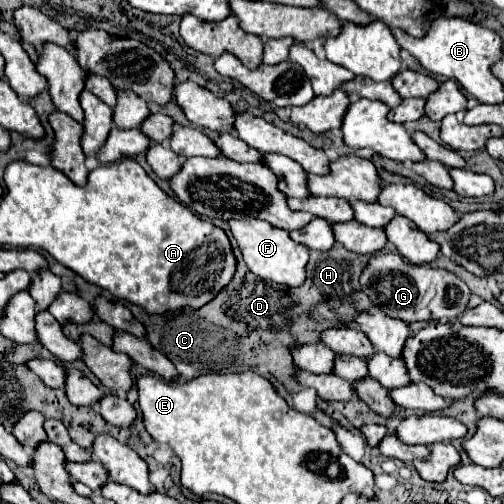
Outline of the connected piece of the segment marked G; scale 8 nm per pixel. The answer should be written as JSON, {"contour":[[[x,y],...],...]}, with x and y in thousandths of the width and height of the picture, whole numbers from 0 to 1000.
{"contour":[[[750,500],[730,524],[726,540],[718,540],[718,575],[750,607],[766,627],[825,639],[825,635],[905,635],[933,595],[933,575],[921,556],[889,536],[869,536],[857,528],[821,528],[794,504]]]}

